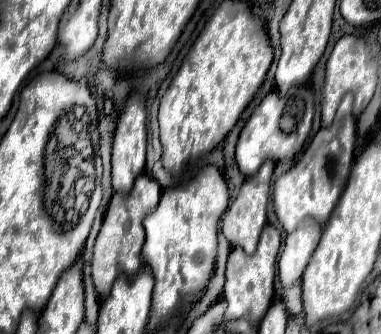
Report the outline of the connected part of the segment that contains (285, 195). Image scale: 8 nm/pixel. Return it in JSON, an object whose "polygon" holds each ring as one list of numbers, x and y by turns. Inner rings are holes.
{"polygon":[[352,95,344,97,344,101,336,113,336,121,330,127,320,129,314,135,308,149,300,157,300,161,290,171,286,171,284,175,280,175,274,181,272,203,274,203,274,211,278,215,278,221,282,223,286,233,294,231,308,217,316,219,320,225,324,225,328,221,332,209,336,207,336,203,346,187,350,167,354,161,356,119,350,113,350,109,352,109]]}

